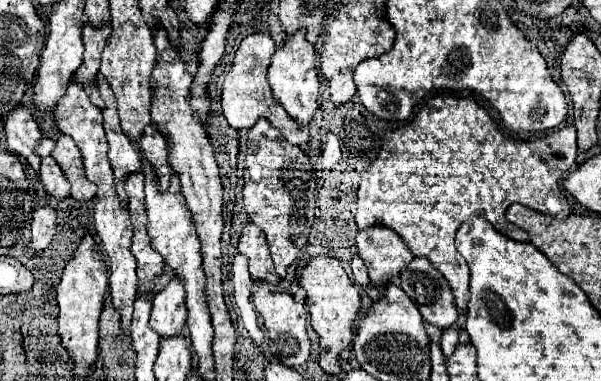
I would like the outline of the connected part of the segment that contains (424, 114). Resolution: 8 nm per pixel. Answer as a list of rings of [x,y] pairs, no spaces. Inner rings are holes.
[[[430,94],[412,120],[386,134],[382,152],[378,152],[376,160],[362,172],[356,212],[358,230],[382,224],[398,232],[414,256],[428,258],[432,266],[448,280],[458,310],[466,310],[470,274],[466,260],[454,246],[454,234],[464,220],[470,216],[480,216],[494,224],[504,236],[526,242],[526,232],[514,228],[504,218],[504,212],[512,202],[524,204],[542,214],[554,214],[556,218],[570,215],[570,205],[564,190],[560,190],[560,182],[578,154],[576,128],[568,124],[560,130],[552,130],[548,136],[536,136],[536,150],[532,150],[532,146],[534,140],[520,140],[504,132],[474,98]]]

